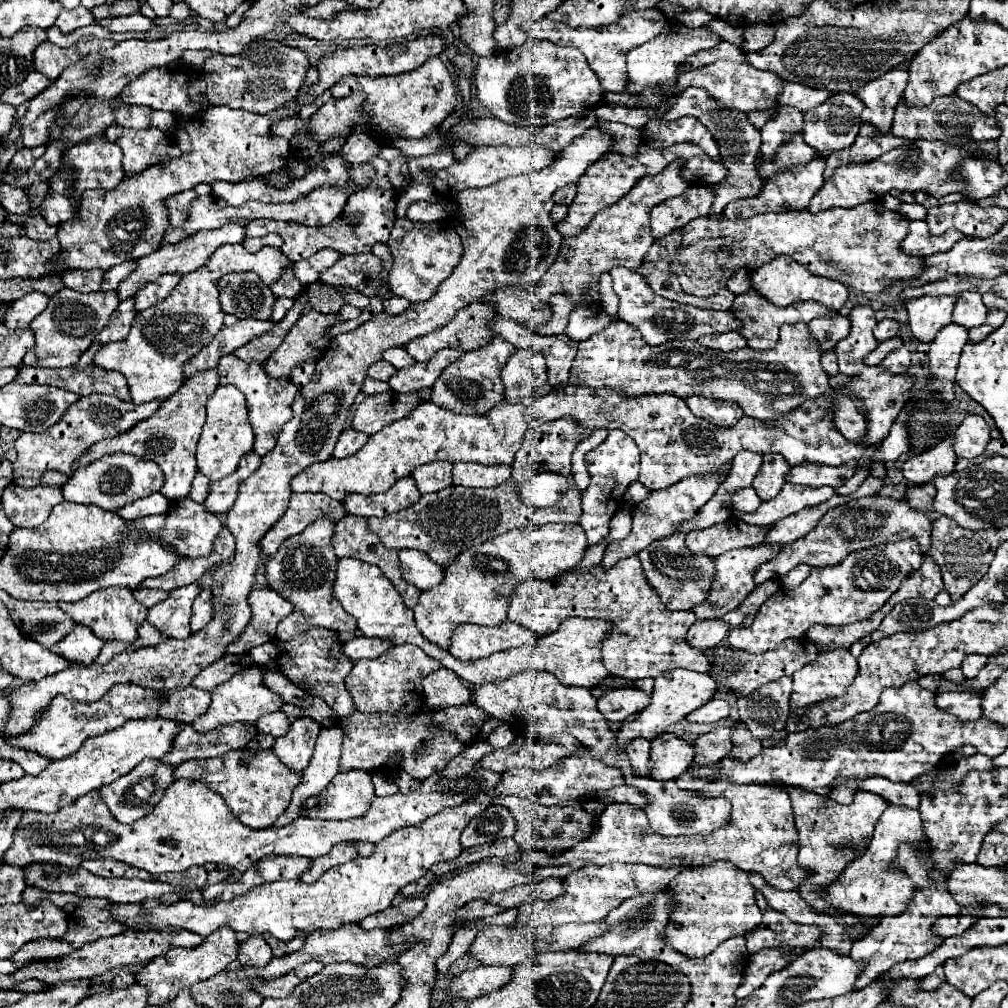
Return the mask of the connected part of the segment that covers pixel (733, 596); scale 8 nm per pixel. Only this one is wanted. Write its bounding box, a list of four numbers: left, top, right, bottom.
[692,546,780,620]

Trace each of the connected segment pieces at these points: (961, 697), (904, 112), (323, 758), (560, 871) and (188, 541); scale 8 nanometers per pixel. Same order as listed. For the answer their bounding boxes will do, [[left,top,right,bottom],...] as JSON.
[[936,692,980,722],[892,96,1000,146],[278,726,344,826],[534,864,574,880],[166,496,222,558]]

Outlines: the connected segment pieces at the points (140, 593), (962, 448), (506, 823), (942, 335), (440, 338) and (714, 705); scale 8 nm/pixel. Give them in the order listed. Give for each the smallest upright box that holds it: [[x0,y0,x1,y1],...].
[[134,590,168,608],[954,414,990,460],[460,806,516,848],[928,324,968,402],[406,298,496,362],[686,698,730,722]]

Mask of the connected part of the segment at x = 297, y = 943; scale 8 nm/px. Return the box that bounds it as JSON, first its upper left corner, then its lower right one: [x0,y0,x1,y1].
[262,934,304,958]

